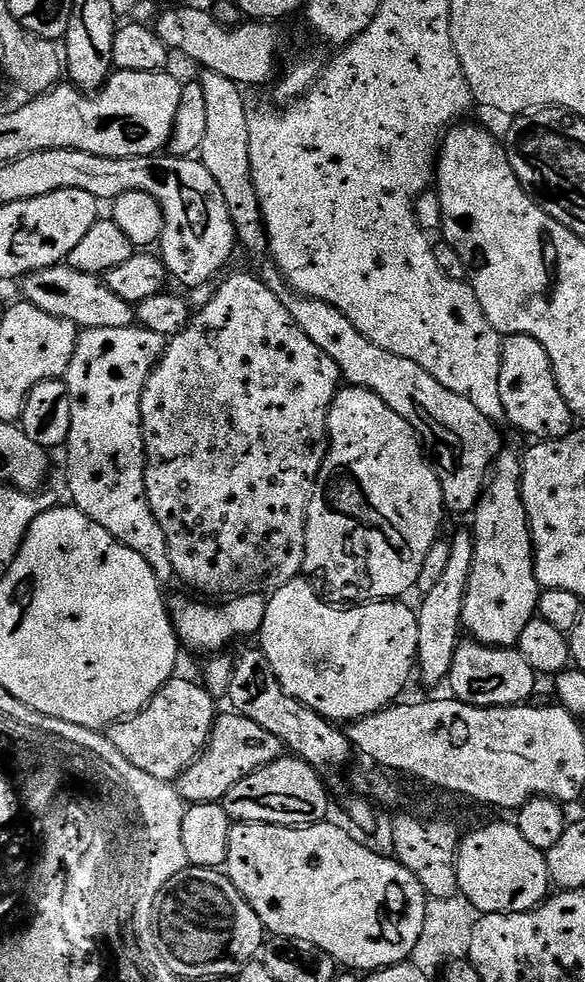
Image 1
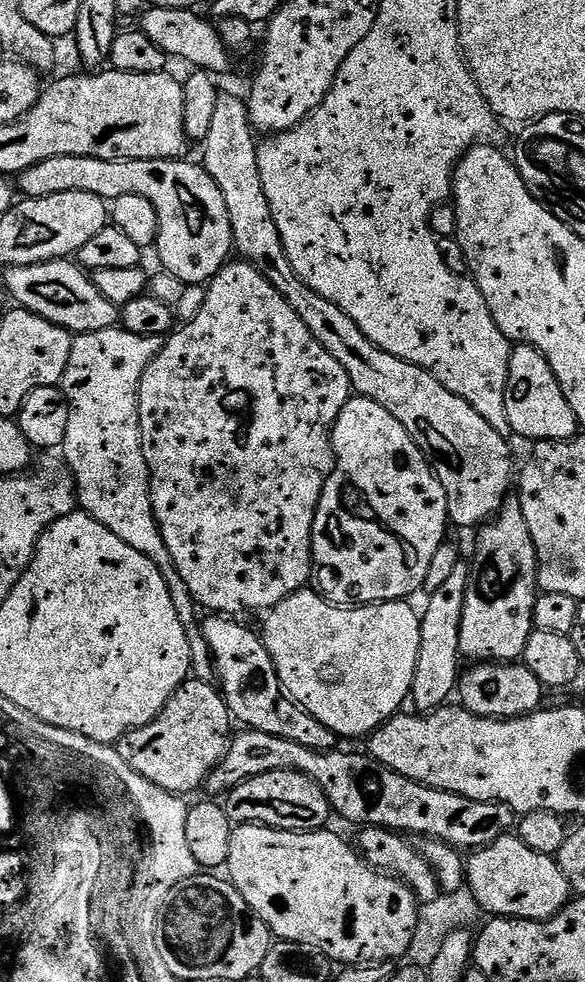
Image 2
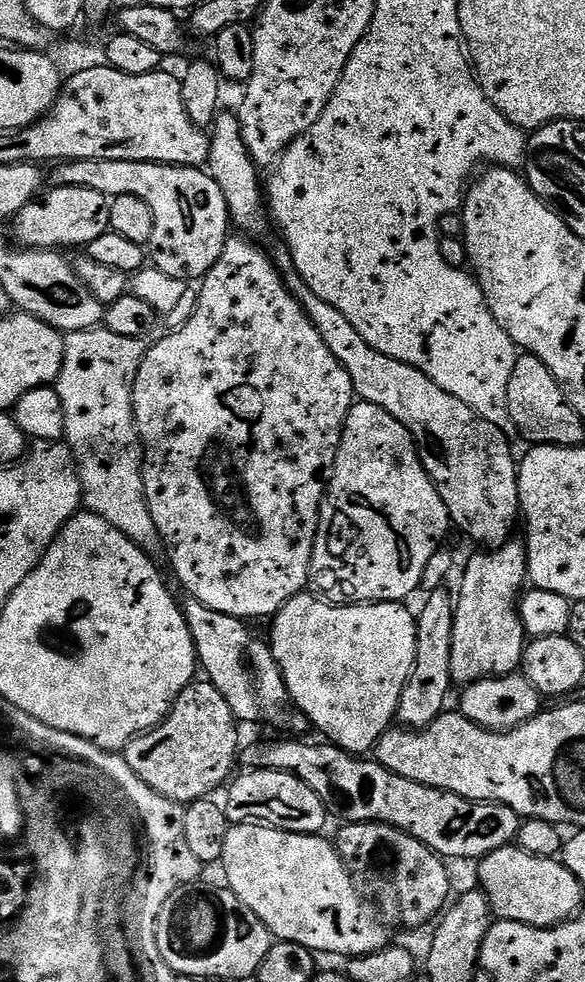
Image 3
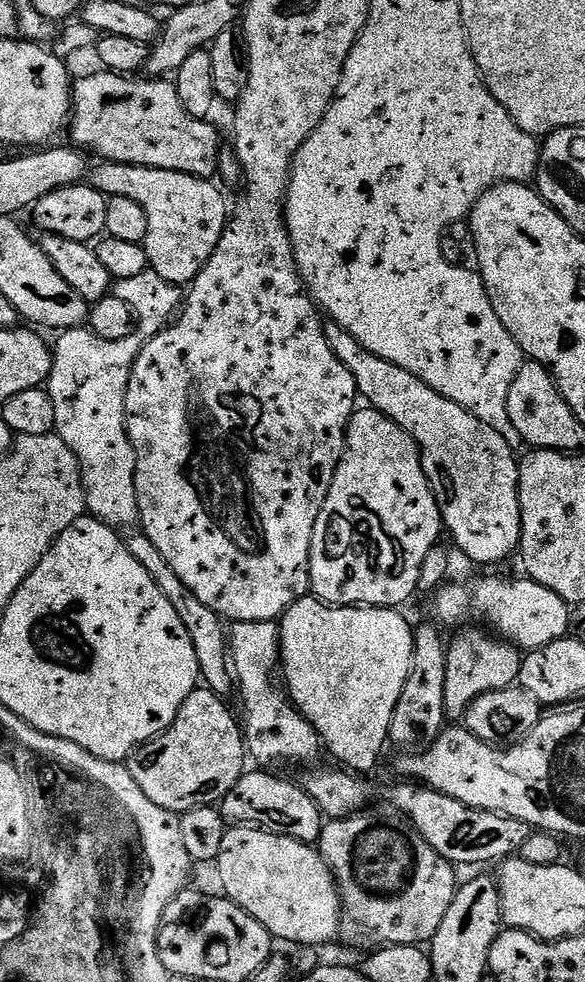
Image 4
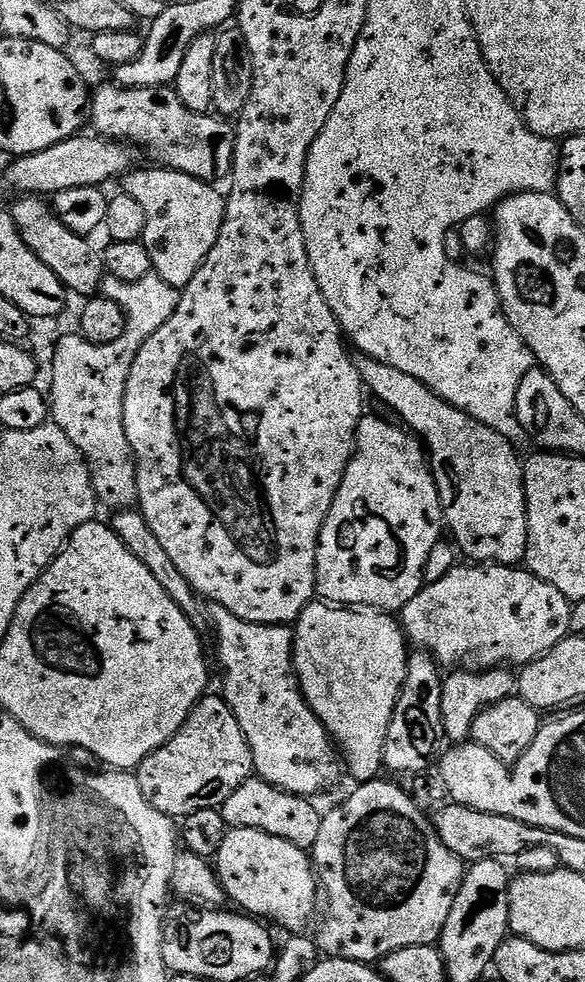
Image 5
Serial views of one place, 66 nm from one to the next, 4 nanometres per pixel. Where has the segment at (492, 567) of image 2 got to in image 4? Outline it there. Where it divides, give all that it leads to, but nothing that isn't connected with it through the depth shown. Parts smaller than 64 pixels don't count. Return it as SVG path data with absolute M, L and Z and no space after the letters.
M468 626L457 631L453 635L457 636L450 640L447 645L444 714L452 722L459 721L463 717L464 711L475 700L482 698L482 694L490 694L494 690L511 688L520 679L521 649L499 635L493 634L491 631L488 631L489 633L483 632L480 628L483 627Z

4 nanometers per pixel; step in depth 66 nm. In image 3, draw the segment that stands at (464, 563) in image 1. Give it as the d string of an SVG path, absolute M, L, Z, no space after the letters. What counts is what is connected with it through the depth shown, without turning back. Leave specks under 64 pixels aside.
M447 587L427 593L428 601L416 616L416 661L410 678L402 690L396 711L399 723L408 730L423 730L433 724L446 711L448 691L454 688L450 670L450 650L454 634L456 602Z

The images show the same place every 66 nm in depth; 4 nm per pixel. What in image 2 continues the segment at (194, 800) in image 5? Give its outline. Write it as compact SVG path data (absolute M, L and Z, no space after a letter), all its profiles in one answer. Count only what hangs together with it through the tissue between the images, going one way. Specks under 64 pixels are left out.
M195 678L185 680L184 685L170 698L170 702L166 702L159 716L146 726L130 730L119 740L120 756L139 776L154 782L154 786L162 790L177 794L189 794L199 784L201 787L207 781L208 775L220 764L234 732L234 717L228 710L228 703L224 701L221 689L215 683L212 684Z

